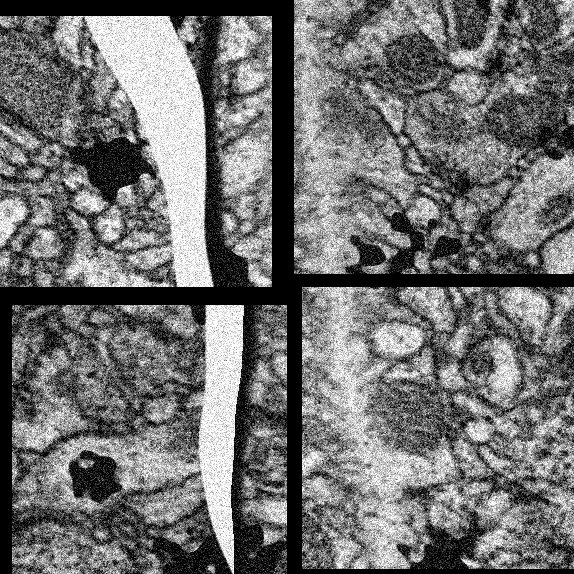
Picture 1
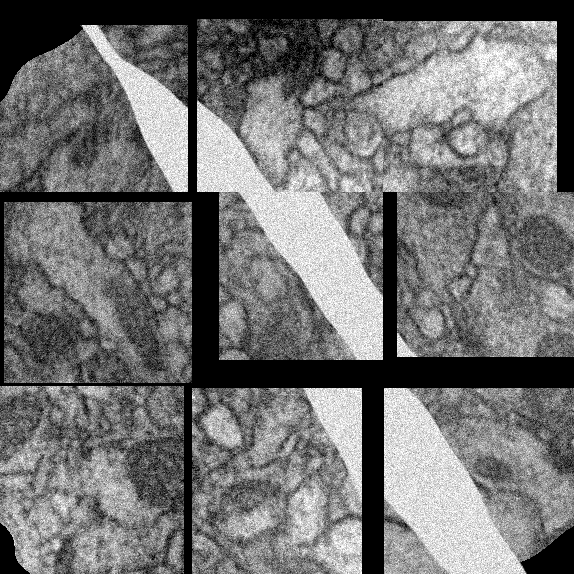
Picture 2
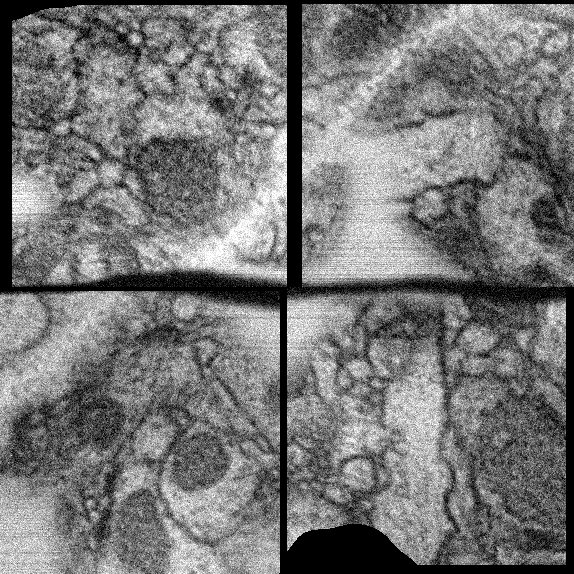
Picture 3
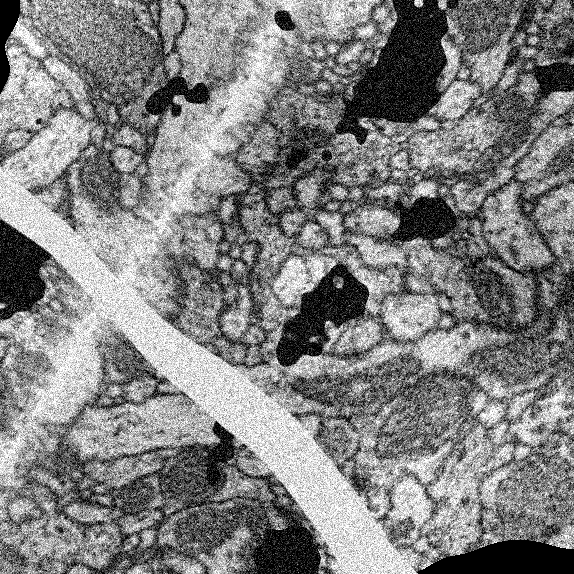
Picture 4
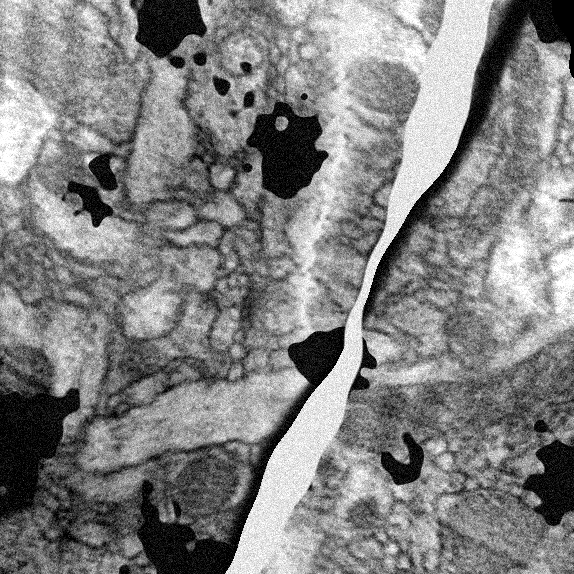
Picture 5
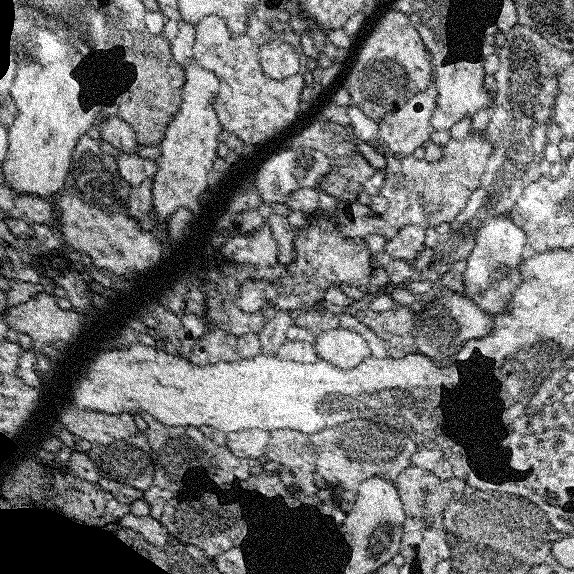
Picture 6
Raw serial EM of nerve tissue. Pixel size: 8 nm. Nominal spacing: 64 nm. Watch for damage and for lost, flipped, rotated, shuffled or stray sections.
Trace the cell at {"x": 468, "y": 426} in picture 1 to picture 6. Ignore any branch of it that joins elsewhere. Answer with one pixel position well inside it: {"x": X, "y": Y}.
{"x": 426, "y": 460}

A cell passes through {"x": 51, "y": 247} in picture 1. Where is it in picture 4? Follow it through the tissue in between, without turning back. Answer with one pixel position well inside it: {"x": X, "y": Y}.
{"x": 48, "y": 199}

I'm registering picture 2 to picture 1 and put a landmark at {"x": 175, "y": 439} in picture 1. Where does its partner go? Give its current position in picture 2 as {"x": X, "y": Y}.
{"x": 100, "y": 274}

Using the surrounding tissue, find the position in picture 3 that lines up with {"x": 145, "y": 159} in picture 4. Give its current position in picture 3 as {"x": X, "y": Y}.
{"x": 448, "y": 350}

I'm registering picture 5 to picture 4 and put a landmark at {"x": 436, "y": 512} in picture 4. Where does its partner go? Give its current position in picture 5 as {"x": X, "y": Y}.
{"x": 394, "y": 509}

